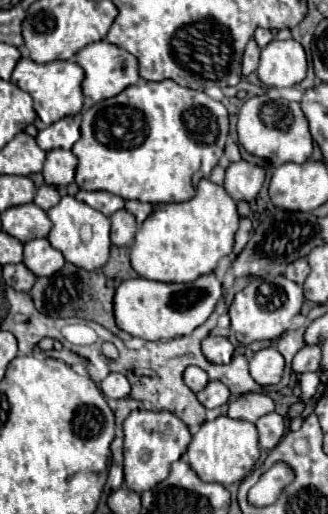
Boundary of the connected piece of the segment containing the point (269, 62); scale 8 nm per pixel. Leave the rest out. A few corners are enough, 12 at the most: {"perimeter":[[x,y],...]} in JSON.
{"perimeter":[[272,39],[256,73],[268,87],[292,87],[306,77],[298,41]]}

